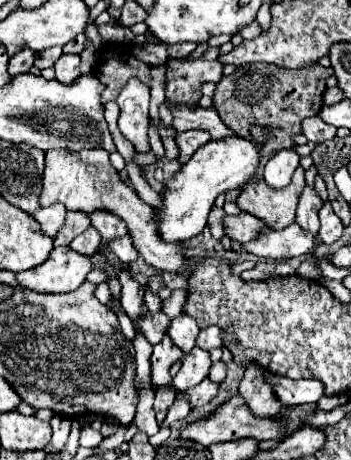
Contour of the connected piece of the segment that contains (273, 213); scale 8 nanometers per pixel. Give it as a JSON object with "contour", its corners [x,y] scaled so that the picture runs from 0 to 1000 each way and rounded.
{"contour":[[[852,361],[818,409],[778,413],[749,391],[715,391],[675,430],[675,448],[761,483],[766,496],[801,500],[840,483],[840,457],[869,409],[869,370]]]}

